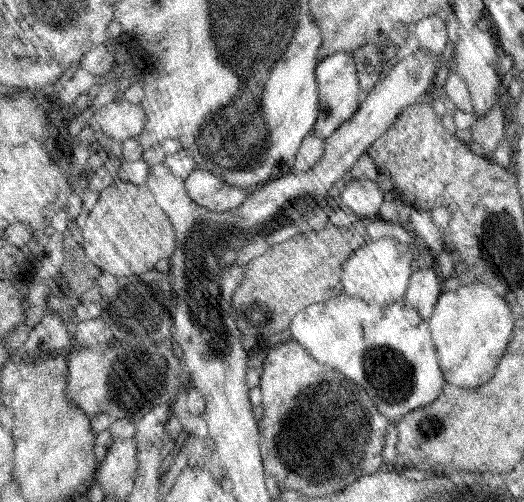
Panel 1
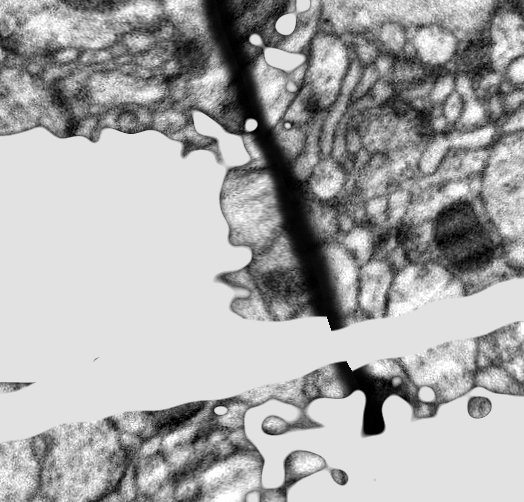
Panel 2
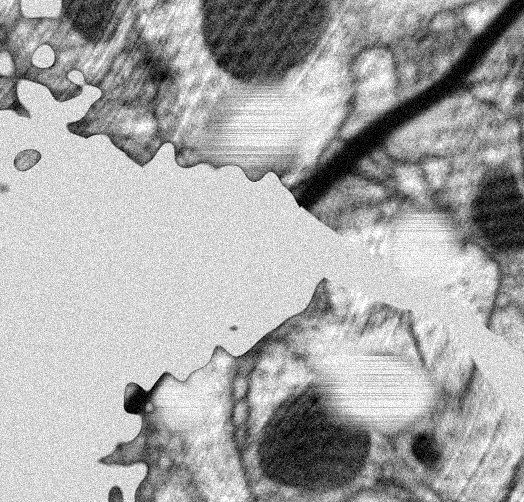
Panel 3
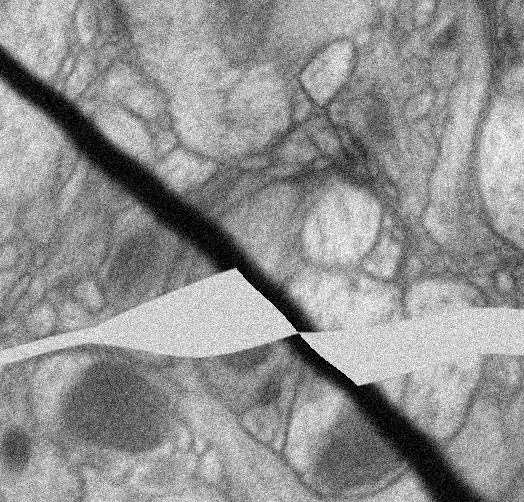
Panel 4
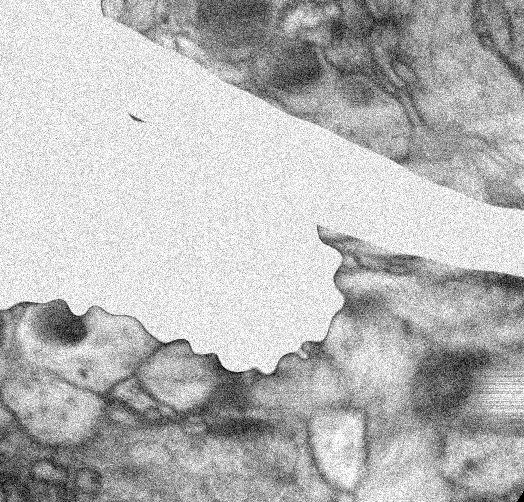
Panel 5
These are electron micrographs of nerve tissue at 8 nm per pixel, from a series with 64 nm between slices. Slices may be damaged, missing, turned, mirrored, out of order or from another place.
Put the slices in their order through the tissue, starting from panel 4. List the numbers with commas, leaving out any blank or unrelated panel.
4, 5, 1, 3, 2

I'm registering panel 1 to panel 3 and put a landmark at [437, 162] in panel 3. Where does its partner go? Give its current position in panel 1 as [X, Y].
[444, 208]

